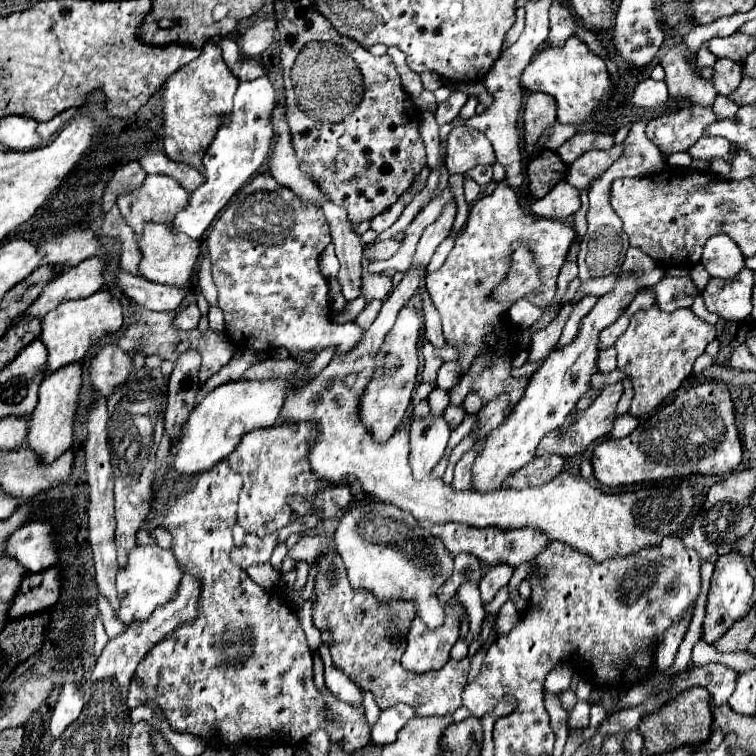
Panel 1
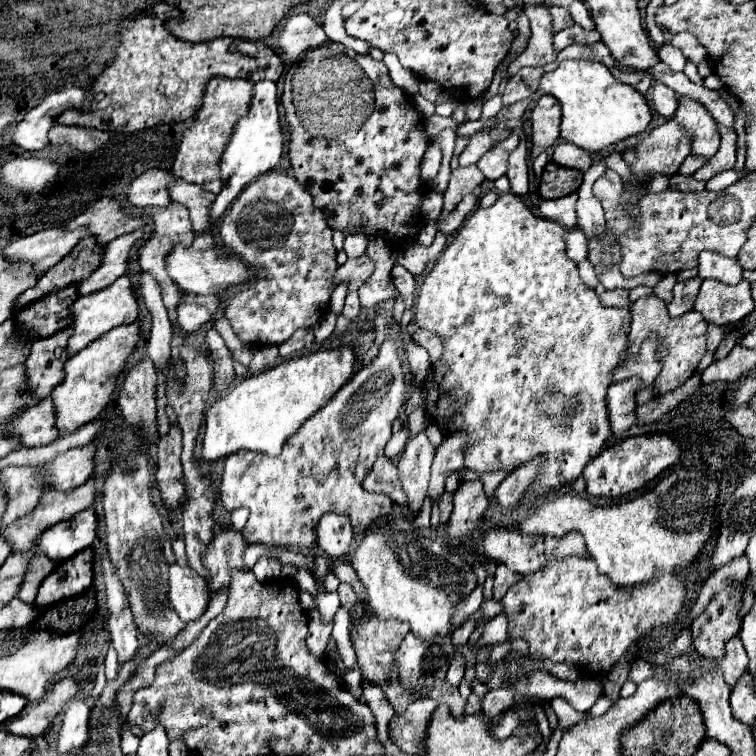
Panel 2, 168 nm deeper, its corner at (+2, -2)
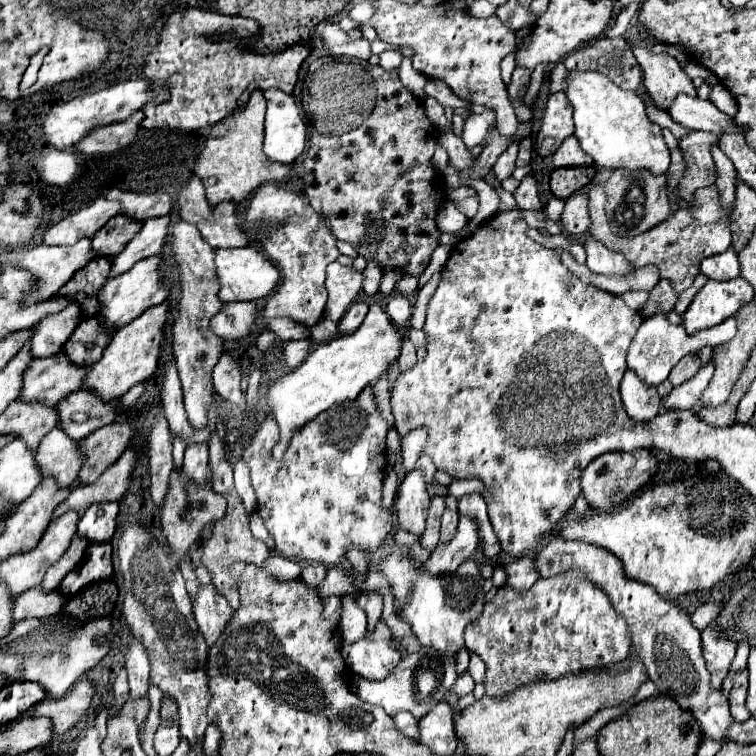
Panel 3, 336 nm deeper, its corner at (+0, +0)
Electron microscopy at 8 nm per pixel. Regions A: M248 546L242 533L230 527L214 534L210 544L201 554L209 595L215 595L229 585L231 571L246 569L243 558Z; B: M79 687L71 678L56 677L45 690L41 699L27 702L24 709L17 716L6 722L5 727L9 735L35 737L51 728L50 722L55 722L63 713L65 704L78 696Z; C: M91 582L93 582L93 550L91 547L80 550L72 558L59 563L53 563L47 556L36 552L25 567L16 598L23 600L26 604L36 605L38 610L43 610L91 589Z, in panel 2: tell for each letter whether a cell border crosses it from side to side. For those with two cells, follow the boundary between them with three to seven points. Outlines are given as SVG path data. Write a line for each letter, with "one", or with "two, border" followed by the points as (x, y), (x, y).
A: one
B: one
C: two, border (57, 563), (39, 583), (32, 601), (33, 604)

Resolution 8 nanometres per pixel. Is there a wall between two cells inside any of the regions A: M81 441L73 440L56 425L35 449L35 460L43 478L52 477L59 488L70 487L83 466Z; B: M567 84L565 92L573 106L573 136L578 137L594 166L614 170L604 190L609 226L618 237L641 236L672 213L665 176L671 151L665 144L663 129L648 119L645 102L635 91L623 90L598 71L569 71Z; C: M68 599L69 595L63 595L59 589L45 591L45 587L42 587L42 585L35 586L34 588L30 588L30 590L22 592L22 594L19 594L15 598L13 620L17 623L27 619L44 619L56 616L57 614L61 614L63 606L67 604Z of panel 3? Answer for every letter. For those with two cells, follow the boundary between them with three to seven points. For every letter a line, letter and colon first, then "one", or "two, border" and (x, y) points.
A: one
B: two, border (614, 171), (618, 169), (631, 172), (646, 169), (655, 175), (664, 175)
C: one

